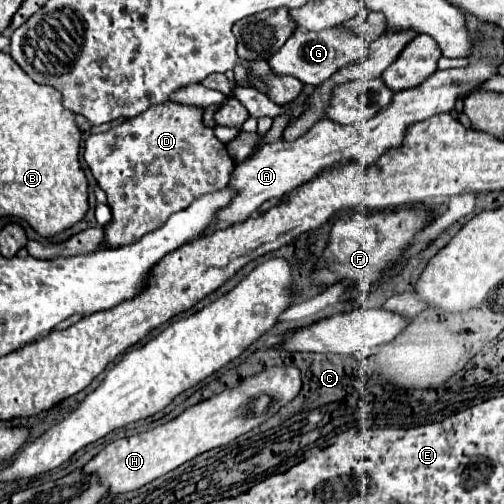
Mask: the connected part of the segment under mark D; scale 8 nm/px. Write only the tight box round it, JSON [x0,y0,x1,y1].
[85,102,235,248]

